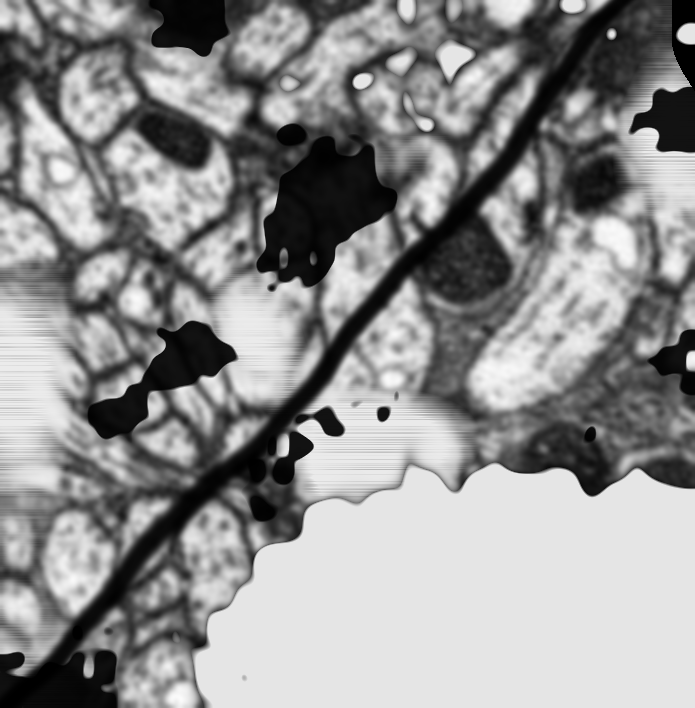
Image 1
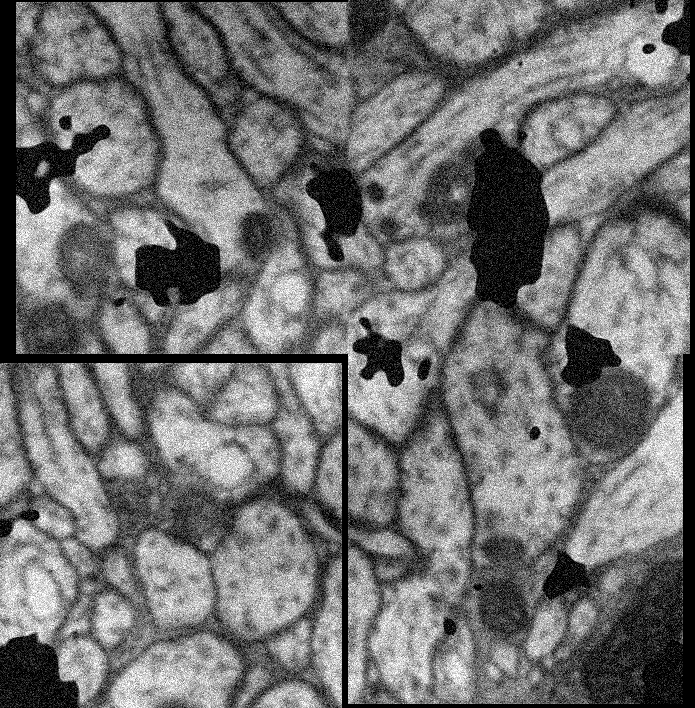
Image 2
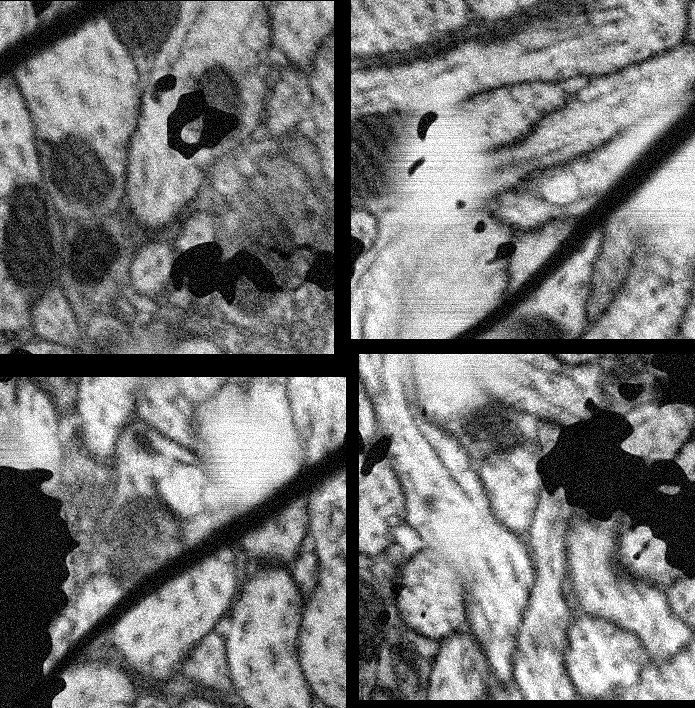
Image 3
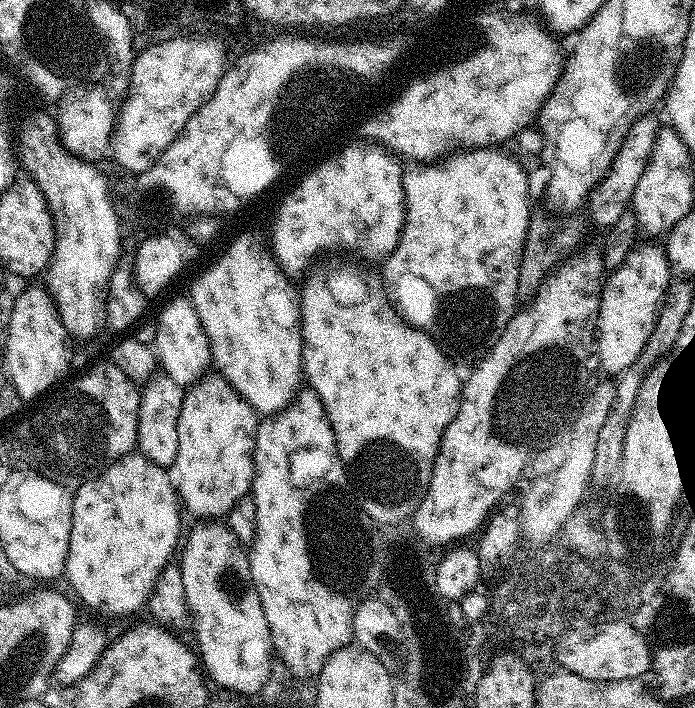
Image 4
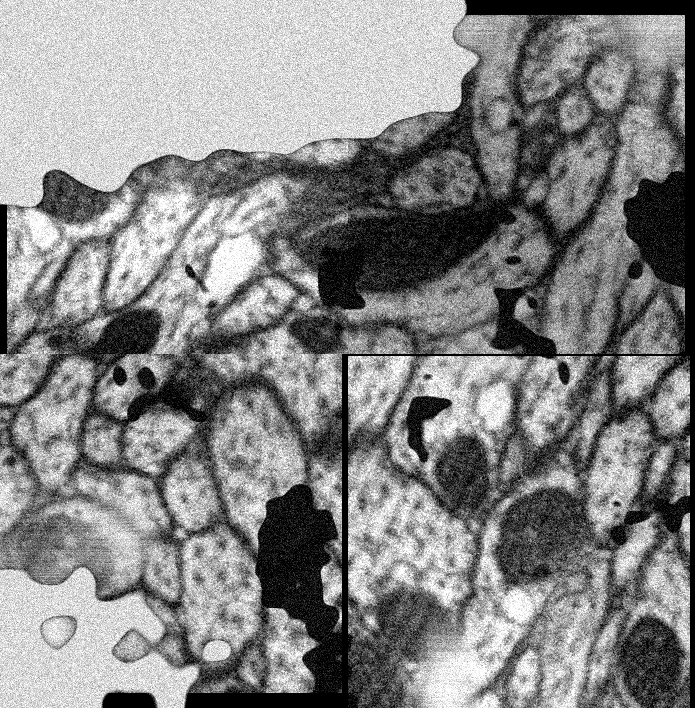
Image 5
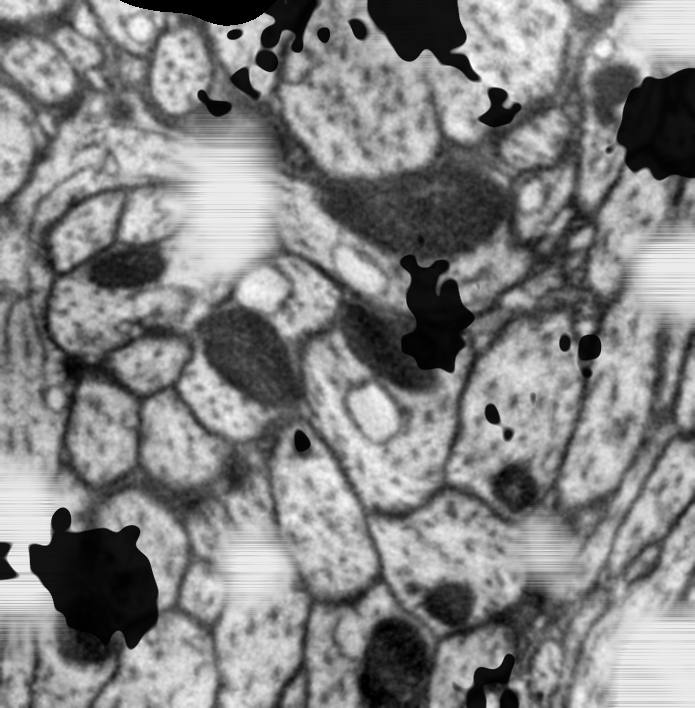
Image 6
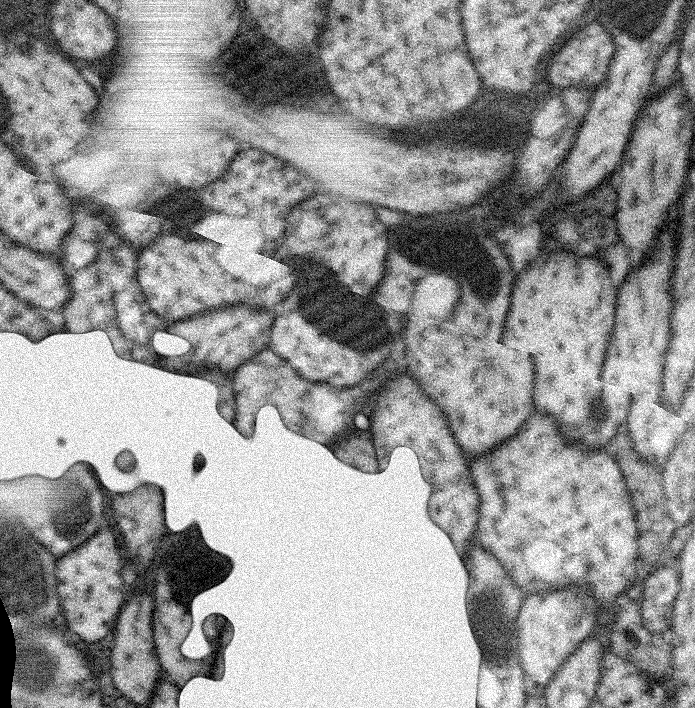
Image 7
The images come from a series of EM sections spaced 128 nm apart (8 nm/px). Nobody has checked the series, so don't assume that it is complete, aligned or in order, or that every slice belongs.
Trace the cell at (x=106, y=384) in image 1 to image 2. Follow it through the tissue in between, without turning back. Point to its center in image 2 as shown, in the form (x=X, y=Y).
(x=250, y=397)

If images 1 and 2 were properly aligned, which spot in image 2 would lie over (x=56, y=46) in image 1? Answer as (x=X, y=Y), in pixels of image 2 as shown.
(x=239, y=77)

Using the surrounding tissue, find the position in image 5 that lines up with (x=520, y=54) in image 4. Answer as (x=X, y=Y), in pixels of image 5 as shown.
(x=539, y=214)

